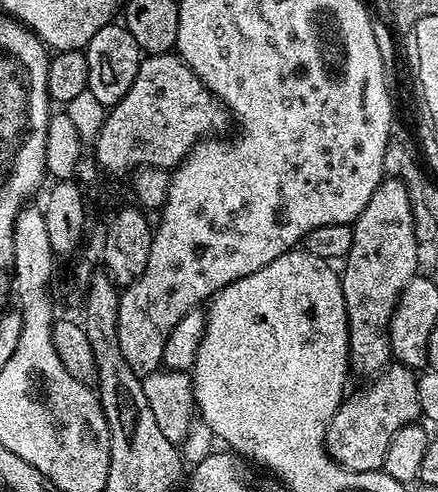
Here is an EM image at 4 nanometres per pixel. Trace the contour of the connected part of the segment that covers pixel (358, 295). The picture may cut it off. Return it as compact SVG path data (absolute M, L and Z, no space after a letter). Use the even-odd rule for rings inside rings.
M397 176L383 177L382 182L372 192L372 200L364 204L364 212L352 223L352 248L344 260L346 267L341 267L340 277L344 292L344 308L348 320L350 337L350 369L355 375L363 374L363 379L370 380L391 365L390 321L396 308L402 289L419 273L418 249L420 243L414 227L414 209L410 203L410 189Z

